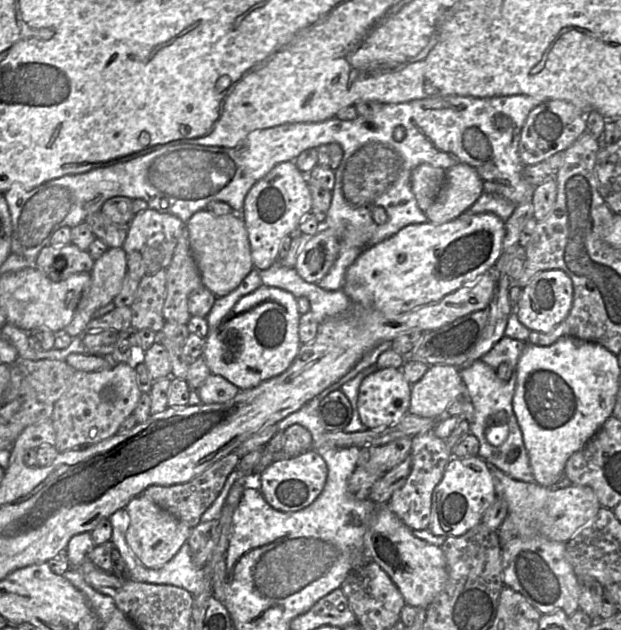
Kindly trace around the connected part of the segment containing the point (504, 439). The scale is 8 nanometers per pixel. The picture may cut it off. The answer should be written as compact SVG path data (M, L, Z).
M478 359L470 365L461 367L460 374L465 387L465 397L474 407L470 433L479 440L478 456L515 480L527 483L535 482L522 431L512 406L517 384L517 368L512 369L512 376L508 381L502 381L497 376L495 369Z

